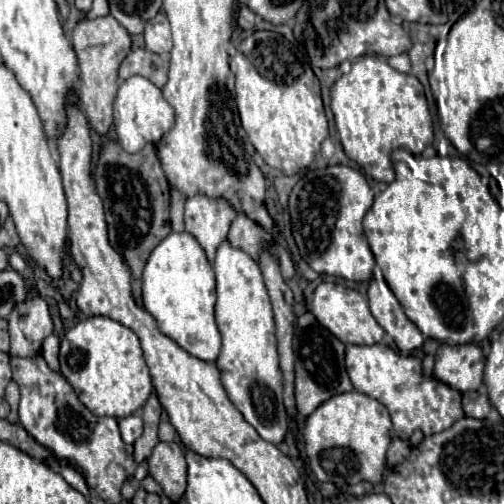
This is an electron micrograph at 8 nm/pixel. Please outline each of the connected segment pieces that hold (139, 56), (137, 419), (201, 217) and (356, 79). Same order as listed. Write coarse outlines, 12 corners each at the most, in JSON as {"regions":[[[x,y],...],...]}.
{"regions":[[[133,49],[119,67],[119,79],[141,75],[163,87],[167,67],[147,49]],[[141,415],[119,419],[125,443],[133,443],[143,431]],[[195,195],[185,203],[185,231],[209,263],[227,239],[235,209]],[[375,55],[331,87],[345,155],[391,183],[434,139],[417,77]]]}

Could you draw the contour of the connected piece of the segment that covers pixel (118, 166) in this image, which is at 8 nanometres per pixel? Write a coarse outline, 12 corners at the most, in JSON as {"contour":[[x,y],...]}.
{"contour":[[103,145],[97,191],[111,245],[141,273],[171,233],[155,147]]}

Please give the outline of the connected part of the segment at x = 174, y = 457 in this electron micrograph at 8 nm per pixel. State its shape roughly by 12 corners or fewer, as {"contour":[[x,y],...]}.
{"contour":[[157,443],[149,475],[171,501],[185,491],[185,453],[179,443]]}

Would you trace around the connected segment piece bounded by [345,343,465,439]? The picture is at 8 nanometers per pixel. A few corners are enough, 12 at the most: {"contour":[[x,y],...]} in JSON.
{"contour":[[383,343],[347,345],[353,387],[395,435],[439,433],[465,415],[459,391]]}

